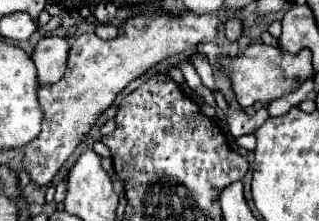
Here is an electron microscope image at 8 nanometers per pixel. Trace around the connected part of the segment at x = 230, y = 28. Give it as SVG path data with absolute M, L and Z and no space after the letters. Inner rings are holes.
M239 20L225 22L225 36L227 36L231 42L237 42L241 34L243 34L243 24L241 24Z

